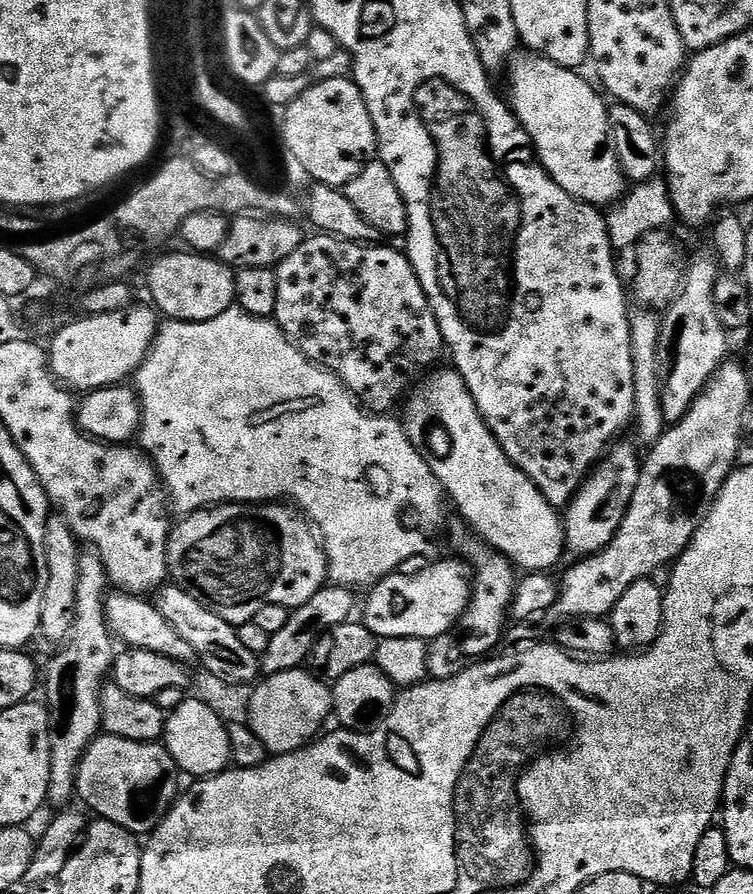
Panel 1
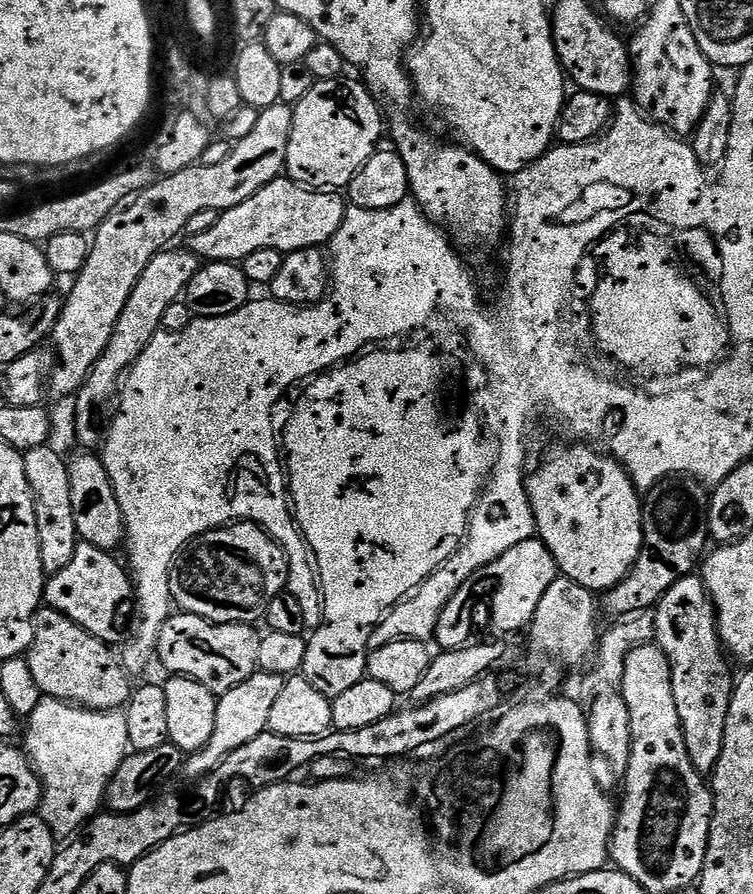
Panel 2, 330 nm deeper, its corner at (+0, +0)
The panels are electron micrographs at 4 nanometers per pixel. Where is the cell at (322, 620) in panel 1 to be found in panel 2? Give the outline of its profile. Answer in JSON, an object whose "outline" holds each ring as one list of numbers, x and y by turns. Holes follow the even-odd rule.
{"outline":[[258,670,246,682,242,682,242,686,234,686,234,690,219,697,216,701,214,734,210,738,210,742,206,746,202,746,202,750,191,753,183,761,182,776,192,780,188,782,203,780,205,776,218,770,218,766,222,766,222,762,226,758,230,758,230,754,234,754,234,750,238,750,238,746,246,746,246,742,254,742,254,738,258,738,258,734,267,732,270,710,274,710,274,702,278,702,278,694,282,694,284,681,285,677,278,674,266,674]]}

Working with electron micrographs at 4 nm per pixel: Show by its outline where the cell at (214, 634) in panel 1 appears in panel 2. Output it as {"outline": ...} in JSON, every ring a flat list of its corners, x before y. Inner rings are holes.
{"outline":[[84,450,81,456,68,460,70,474,70,503,74,506,74,526,78,526,78,534,83,543,98,546,98,550,115,553,116,547,126,540,122,506,118,506,118,498,114,494,114,486,110,482,110,474,106,470,103,459,91,451]]}

